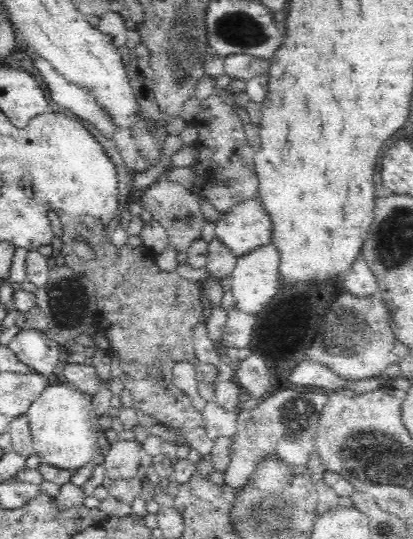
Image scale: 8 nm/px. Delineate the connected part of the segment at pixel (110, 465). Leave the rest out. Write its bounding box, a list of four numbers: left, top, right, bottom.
[105,440,143,479]

